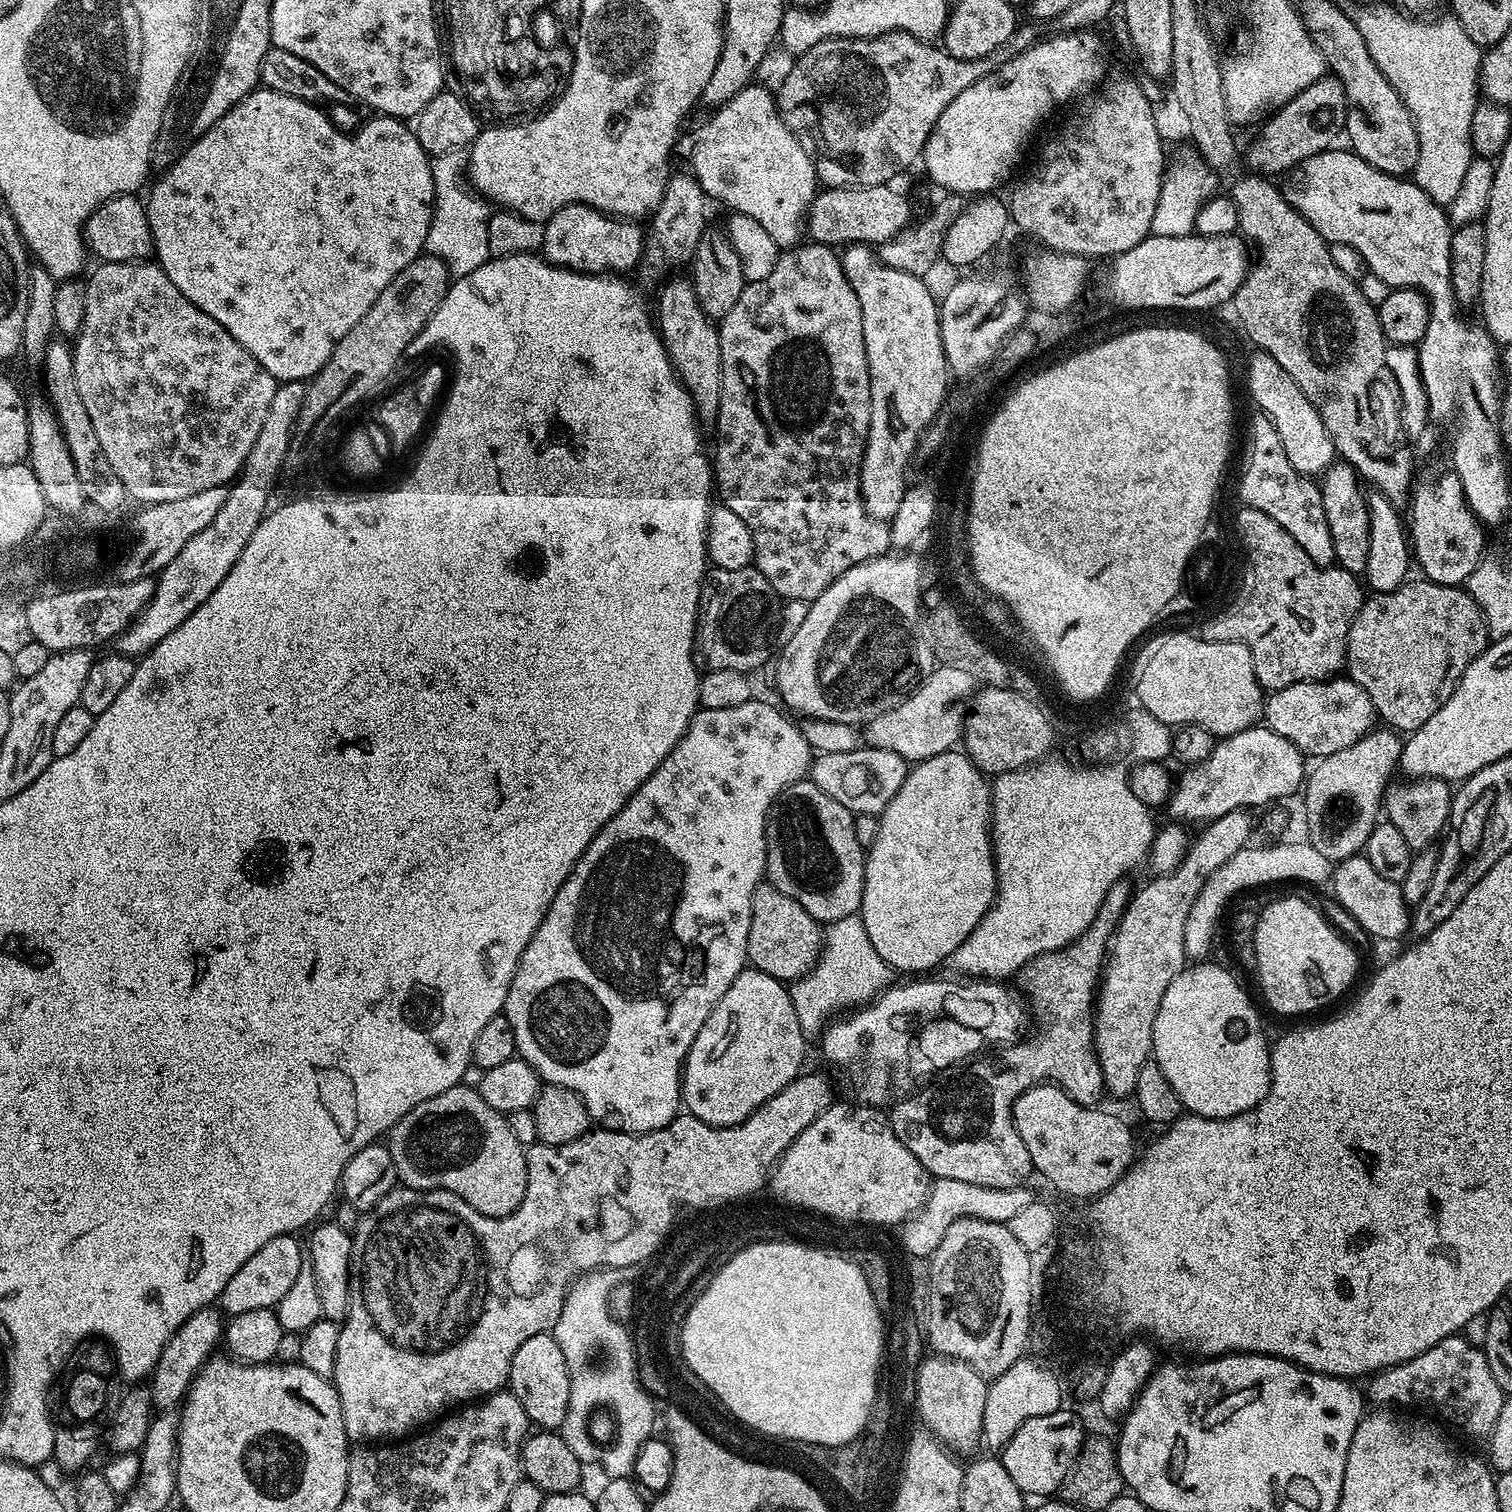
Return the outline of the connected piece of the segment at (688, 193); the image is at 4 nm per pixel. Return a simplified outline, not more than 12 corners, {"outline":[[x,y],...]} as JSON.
{"outline":[[669,175],[642,260],[660,277],[691,261],[709,227],[708,195]]}

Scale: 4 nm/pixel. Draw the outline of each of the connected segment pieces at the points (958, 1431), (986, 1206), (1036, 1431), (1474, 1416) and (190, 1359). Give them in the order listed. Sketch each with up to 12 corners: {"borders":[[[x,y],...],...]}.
{"borders":[[[947,1360],[924,1365],[922,1416],[948,1443],[981,1447],[989,1381]],[[933,1179],[909,1225],[913,1252],[937,1245],[959,1220],[1008,1224],[1038,1199],[1028,1184],[974,1186]],[[1061,1410],[1022,1422],[998,1458],[1025,1497],[1063,1489],[1083,1422]],[[1463,1334],[1375,1373],[1373,1405],[1491,1436],[1506,1395]],[[196,1312],[166,1342],[150,1377],[157,1413],[183,1405],[217,1351],[222,1316]]]}

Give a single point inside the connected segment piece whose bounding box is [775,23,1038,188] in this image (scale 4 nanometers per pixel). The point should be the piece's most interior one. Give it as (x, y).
(865, 109)

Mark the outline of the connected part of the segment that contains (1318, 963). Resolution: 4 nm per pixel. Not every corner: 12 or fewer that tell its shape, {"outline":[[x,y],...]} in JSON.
{"outline":[[1300,896],[1259,909],[1255,979],[1284,1016],[1332,1004],[1357,949]]}

